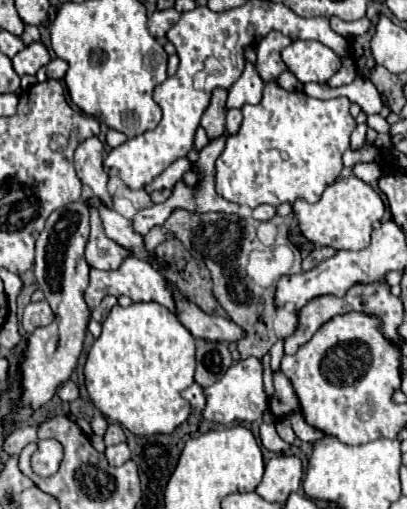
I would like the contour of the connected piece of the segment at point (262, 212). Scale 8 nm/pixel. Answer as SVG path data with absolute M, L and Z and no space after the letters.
M269 204L257 206L257 208L253 210L253 218L255 218L255 220L261 220L261 222L271 220L273 216L277 216L277 208L275 208L275 206L269 206Z

